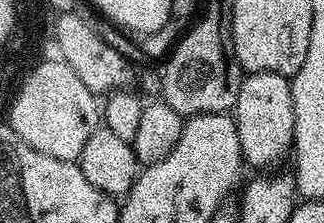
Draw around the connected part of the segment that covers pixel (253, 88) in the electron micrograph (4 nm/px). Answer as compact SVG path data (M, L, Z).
M251 72L240 86L232 115L240 134L242 159L254 170L270 170L277 160L287 159L294 147L294 103L290 80L275 72Z

